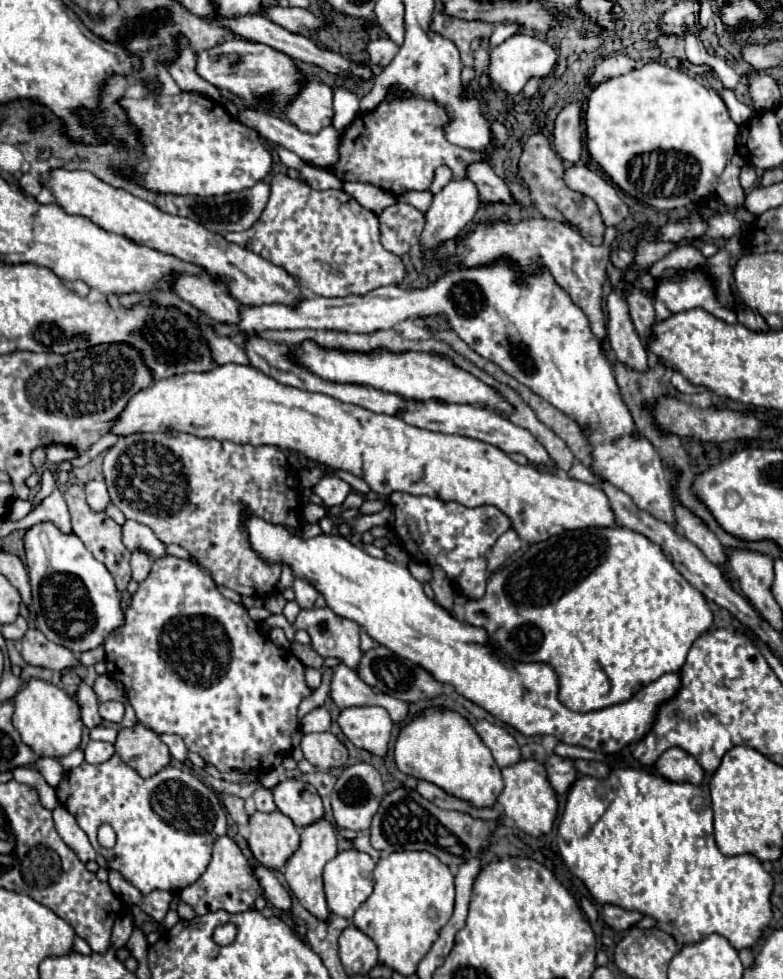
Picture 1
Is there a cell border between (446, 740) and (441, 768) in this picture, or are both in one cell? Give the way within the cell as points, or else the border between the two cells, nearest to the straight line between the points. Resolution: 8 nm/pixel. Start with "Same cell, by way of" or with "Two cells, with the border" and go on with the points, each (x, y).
Same cell, by way of (448, 756)

